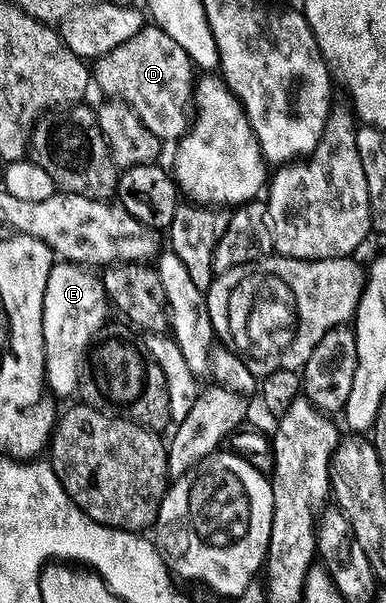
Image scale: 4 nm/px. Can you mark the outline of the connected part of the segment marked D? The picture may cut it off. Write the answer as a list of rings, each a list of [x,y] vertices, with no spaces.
[[[146,25],[141,28],[135,37],[123,41],[123,45],[115,45],[111,53],[100,55],[92,64],[91,79],[102,91],[102,96],[110,99],[121,99],[135,109],[135,113],[162,141],[176,141],[189,130],[191,116],[194,114],[193,88],[195,86],[195,68],[193,62],[187,57],[183,45],[171,41],[163,28],[156,25]]]

